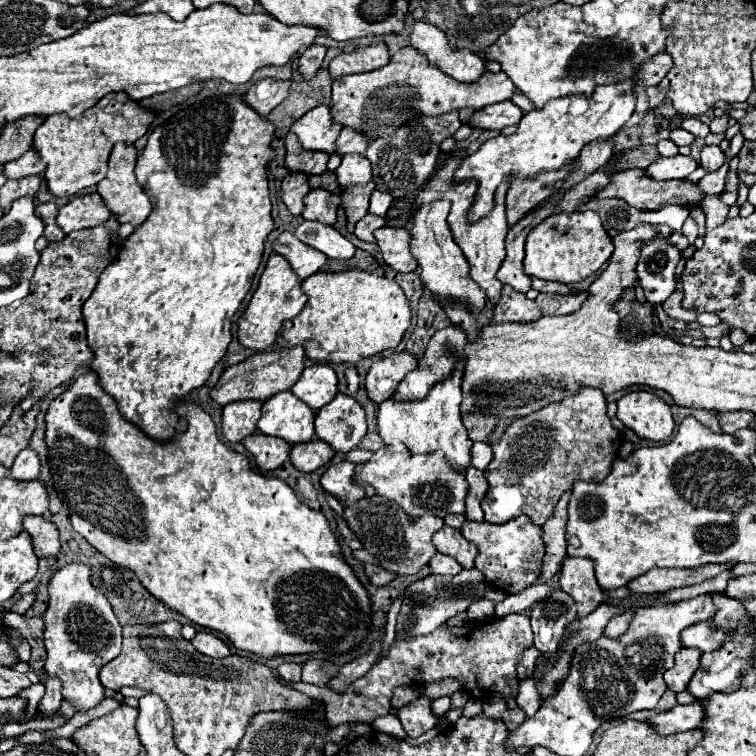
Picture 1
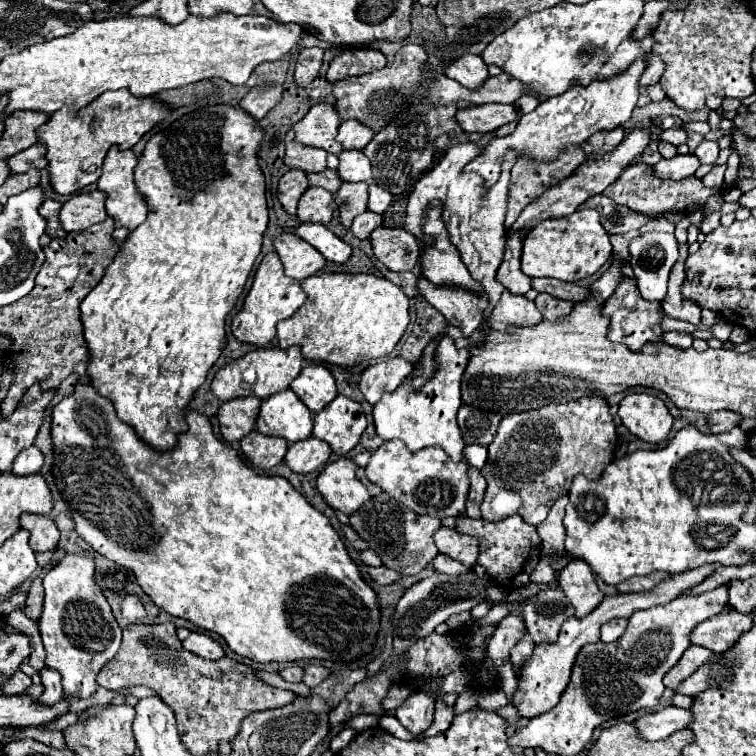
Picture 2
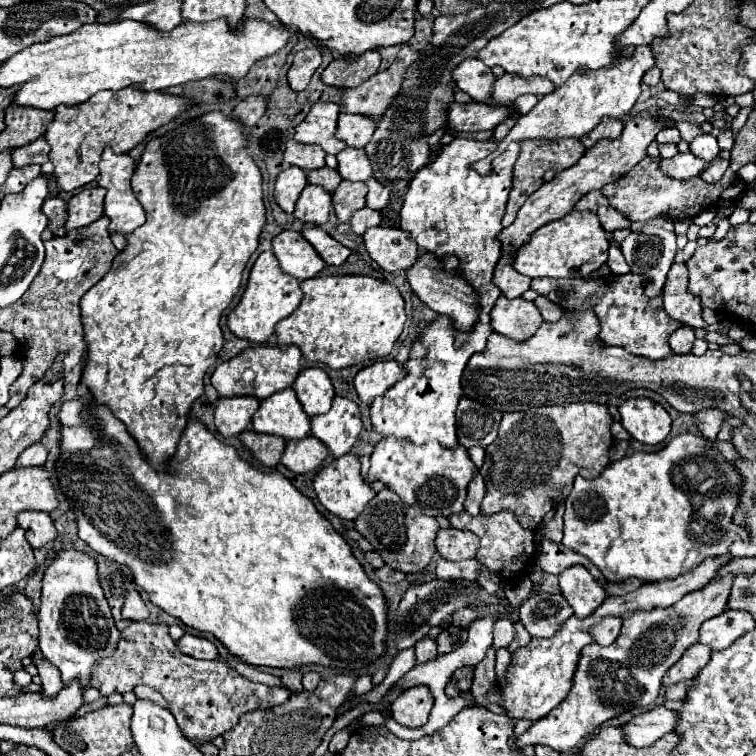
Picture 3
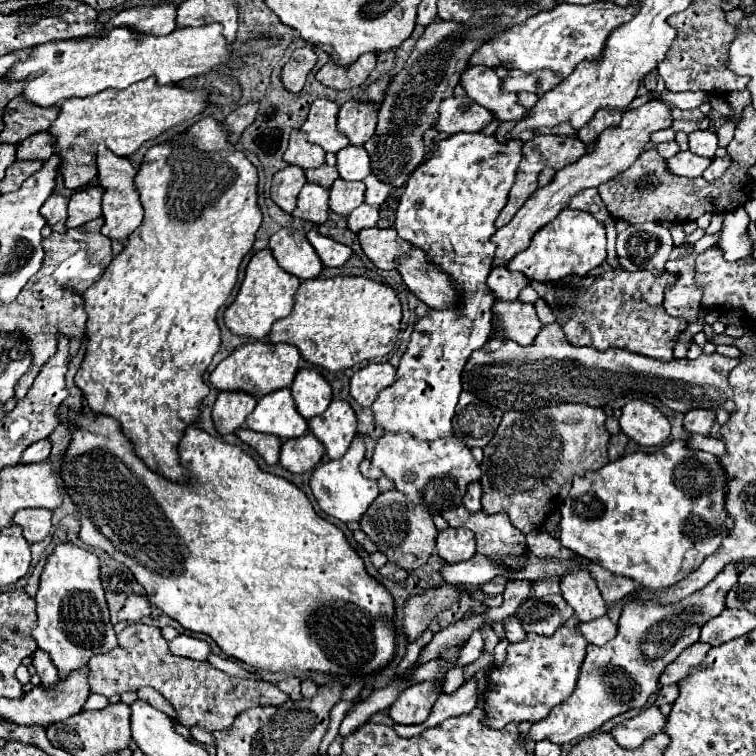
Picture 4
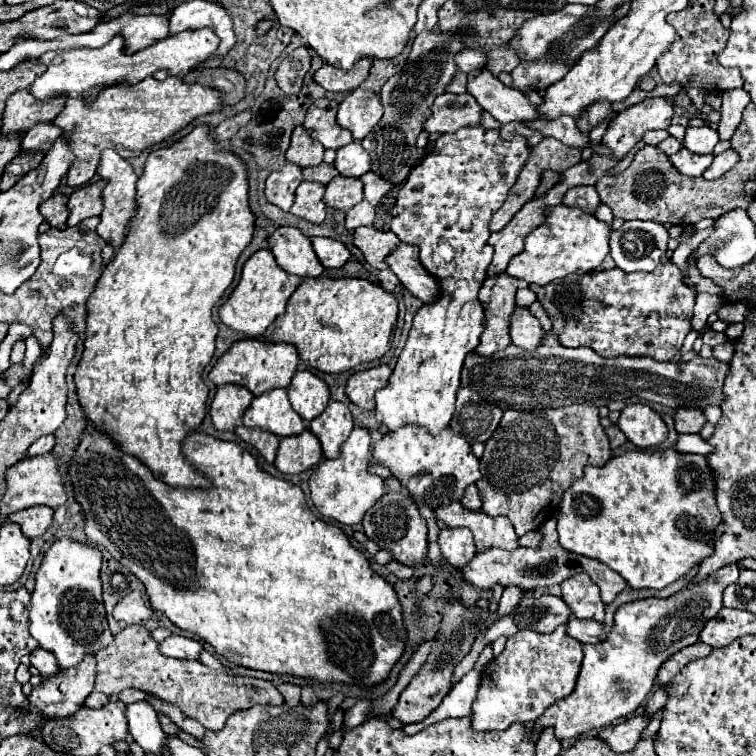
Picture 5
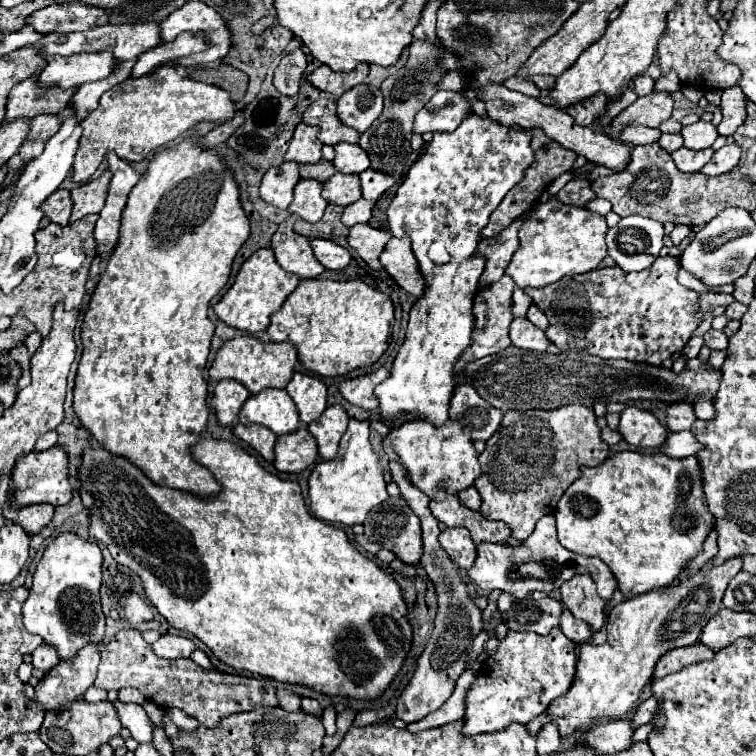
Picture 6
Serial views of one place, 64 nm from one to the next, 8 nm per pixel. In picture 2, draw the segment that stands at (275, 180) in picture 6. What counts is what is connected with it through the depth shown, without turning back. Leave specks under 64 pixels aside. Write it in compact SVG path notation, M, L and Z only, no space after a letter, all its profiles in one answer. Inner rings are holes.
M288 170L280 182L278 182L278 200L282 204L282 208L294 216L296 214L296 204L300 200L300 196L304 194L304 190L308 188L308 178L306 178L306 172L300 172L300 170Z

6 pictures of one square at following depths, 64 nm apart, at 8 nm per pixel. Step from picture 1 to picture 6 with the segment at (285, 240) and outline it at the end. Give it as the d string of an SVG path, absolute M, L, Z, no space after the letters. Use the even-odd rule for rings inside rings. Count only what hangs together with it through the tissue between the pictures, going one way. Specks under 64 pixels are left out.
M280 226L272 238L272 250L278 264L302 278L316 278L324 272L322 264L314 258L310 240L292 232L292 226Z

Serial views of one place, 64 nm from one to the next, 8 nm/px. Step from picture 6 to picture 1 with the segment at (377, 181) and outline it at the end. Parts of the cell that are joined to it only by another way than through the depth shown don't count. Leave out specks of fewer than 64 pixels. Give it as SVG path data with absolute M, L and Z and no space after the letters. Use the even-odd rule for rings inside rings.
M372 190L372 196L370 196L370 212L376 214L376 216L384 216L386 210L390 208L390 202L392 202L392 196L390 194L380 192L380 190Z

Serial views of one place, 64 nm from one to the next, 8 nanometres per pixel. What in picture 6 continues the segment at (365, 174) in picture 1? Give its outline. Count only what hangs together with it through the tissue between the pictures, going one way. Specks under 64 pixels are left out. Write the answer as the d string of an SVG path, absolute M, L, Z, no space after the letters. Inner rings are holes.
M338 142L334 146L336 158L332 160L334 168L344 174L360 174L370 166L368 154L358 146L358 144L348 144L348 142Z

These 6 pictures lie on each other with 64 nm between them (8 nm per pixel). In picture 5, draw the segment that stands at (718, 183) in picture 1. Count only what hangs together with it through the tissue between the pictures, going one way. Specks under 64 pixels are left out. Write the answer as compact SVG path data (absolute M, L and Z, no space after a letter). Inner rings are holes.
M726 150L726 152L722 152L722 154L718 154L718 156L714 156L714 162L704 170L704 178L708 178L708 180L714 180L714 178L720 178L722 174L726 174L734 164L738 162L738 152L736 150Z

